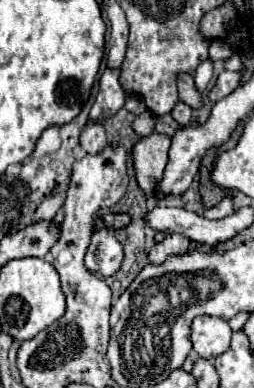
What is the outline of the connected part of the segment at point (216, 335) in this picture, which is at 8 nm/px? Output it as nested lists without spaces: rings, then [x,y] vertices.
[[[196,317],[192,321],[192,347],[202,359],[222,355],[230,345],[232,329],[220,317]]]

